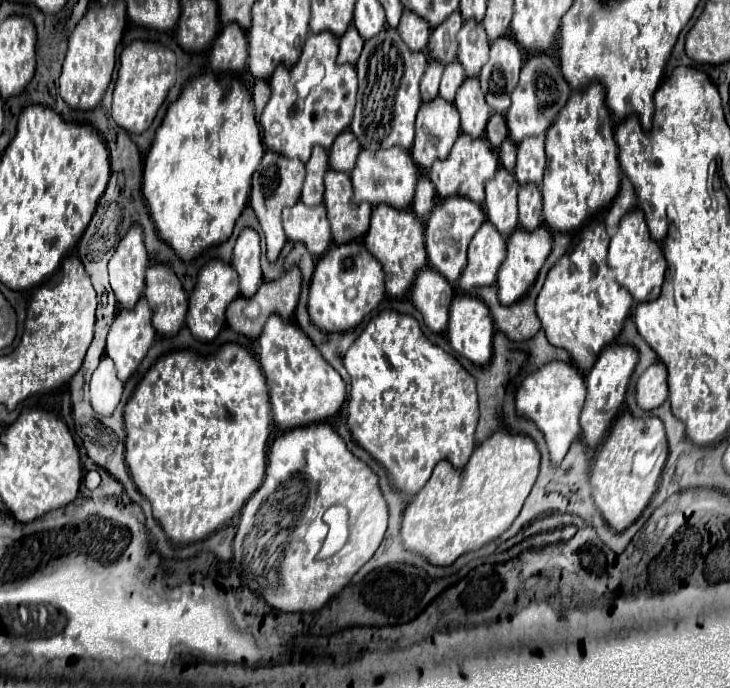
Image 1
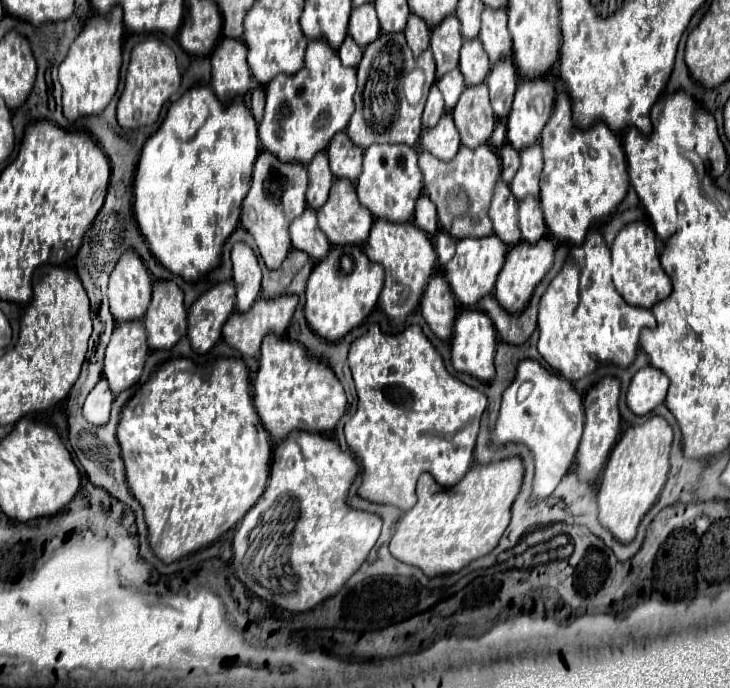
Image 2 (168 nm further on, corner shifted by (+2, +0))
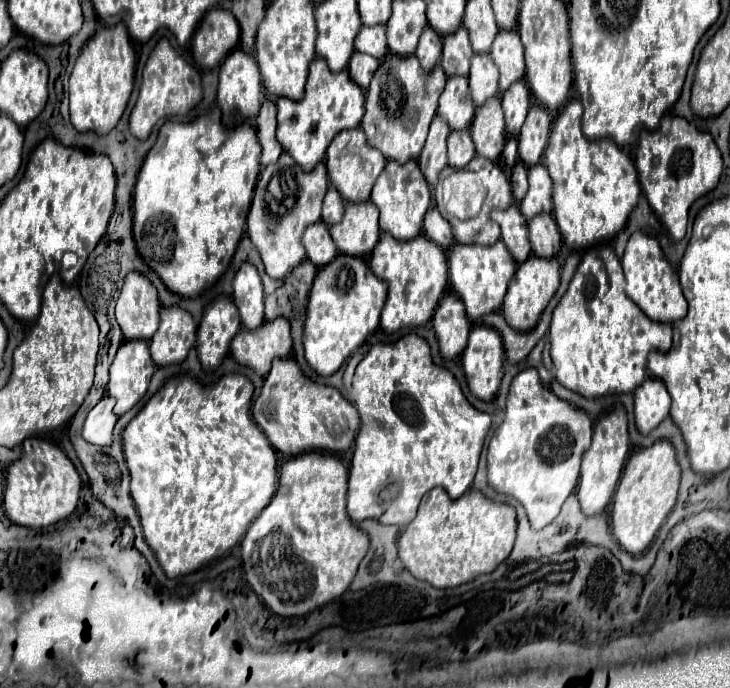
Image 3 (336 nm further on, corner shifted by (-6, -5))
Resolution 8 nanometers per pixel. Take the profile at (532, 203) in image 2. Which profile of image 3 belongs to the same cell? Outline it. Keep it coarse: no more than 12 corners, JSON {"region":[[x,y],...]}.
{"region":[[550,214],[528,222],[534,256],[552,258],[562,236]]}

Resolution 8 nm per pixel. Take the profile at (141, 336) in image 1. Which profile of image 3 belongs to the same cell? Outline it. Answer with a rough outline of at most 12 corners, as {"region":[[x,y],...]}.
{"region":[[126,340],[110,366],[108,394],[122,416],[156,370],[148,340]]}

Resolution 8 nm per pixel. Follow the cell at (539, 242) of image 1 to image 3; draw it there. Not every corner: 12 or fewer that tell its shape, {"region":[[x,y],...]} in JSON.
{"region":[[556,258],[518,264],[502,312],[526,332],[560,284]]}

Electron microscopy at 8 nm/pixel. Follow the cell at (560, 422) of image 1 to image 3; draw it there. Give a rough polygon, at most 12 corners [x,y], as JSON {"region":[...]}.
{"region":[[536,368],[512,380],[488,482],[532,528],[558,516],[590,446],[586,410]]}

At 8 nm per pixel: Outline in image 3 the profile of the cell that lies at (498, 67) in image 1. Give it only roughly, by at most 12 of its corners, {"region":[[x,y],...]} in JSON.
{"region":[[518,80],[502,92],[506,132],[516,136],[530,108],[530,88]]}

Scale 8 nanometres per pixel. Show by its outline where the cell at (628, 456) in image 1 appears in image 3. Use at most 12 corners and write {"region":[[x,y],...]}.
{"region":[[668,438],[630,454],[612,498],[618,544],[642,554],[676,504]]}

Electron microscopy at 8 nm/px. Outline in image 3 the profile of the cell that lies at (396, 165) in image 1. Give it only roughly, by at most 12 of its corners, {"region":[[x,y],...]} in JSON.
{"region":[[388,160],[370,200],[398,240],[422,230],[432,192],[416,160]]}

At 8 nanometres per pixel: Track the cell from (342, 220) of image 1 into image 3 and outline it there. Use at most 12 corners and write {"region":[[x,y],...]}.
{"region":[[344,202],[328,230],[342,254],[370,254],[380,238],[378,208]]}

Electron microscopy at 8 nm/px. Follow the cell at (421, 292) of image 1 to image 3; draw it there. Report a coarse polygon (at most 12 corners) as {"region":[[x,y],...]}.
{"region":[[442,296],[432,318],[444,358],[466,348],[470,324],[460,298]]}

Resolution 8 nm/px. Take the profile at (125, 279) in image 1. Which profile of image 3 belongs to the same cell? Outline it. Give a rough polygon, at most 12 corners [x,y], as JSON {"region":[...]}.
{"region":[[128,272],[116,300],[124,338],[150,340],[160,300],[154,284]]}

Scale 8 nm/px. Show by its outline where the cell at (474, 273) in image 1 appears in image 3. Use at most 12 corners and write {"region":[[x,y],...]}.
{"region":[[498,240],[456,244],[450,284],[468,318],[500,310],[516,260]]}

